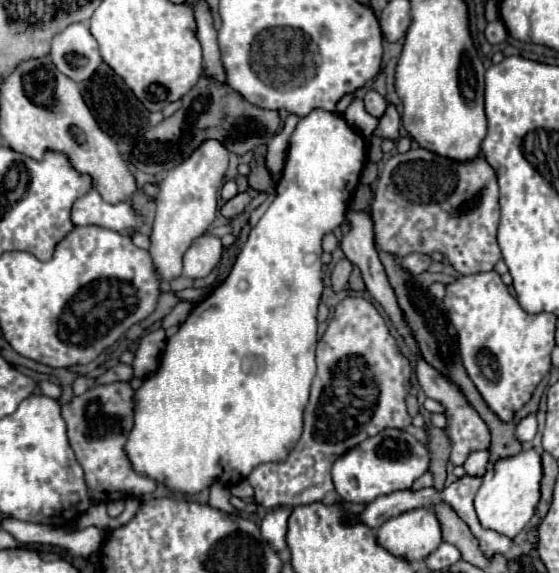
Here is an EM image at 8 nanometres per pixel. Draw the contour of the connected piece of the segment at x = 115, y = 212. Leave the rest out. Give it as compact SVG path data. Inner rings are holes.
M97 190L87 192L73 206L73 224L75 226L101 226L115 232L143 226L143 216L133 210L131 202L109 204L101 198Z

